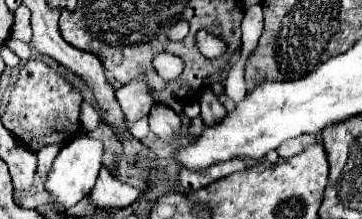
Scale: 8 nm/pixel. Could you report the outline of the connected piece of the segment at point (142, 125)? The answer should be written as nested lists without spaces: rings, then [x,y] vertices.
[[[144,118],[144,120],[138,120],[136,124],[128,124],[128,128],[126,128],[126,132],[132,136],[132,138],[136,138],[136,140],[140,140],[142,136],[146,136],[150,130],[148,130],[148,120]]]

